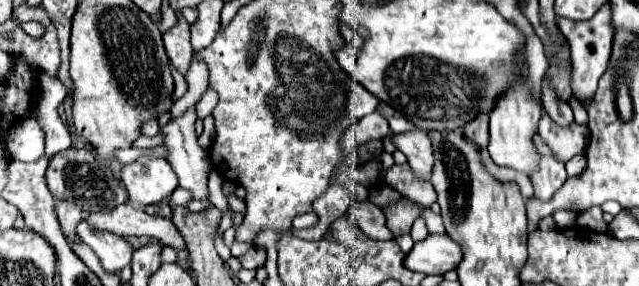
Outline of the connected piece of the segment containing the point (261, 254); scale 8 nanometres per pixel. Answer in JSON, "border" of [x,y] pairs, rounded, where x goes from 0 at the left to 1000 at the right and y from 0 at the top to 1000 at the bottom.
{"border":[[[391,860],[388,881],[379,888],[372,909],[376,909],[379,937],[401,944],[401,937],[407,937],[407,930],[413,923],[413,909],[416,909],[416,874],[413,874],[410,860]]]}

